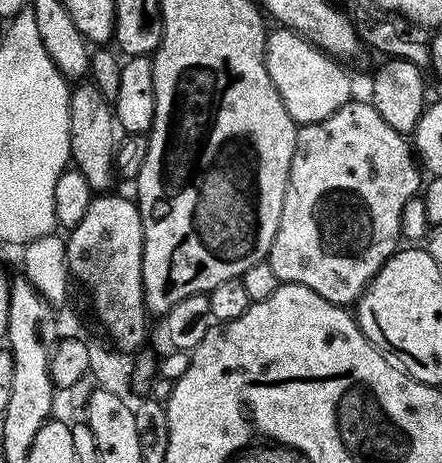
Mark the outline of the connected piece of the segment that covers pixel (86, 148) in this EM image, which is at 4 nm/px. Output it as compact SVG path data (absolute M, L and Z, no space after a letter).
M80 82L71 89L70 110L71 163L85 176L92 190L104 190L114 180L114 153L118 143L117 122L113 105L91 82Z

